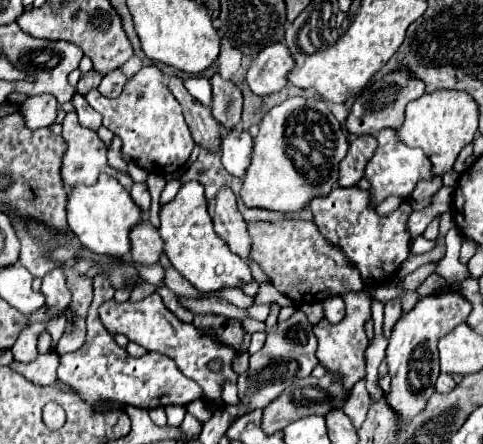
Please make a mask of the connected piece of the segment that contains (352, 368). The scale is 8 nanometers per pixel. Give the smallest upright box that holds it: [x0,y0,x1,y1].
[313,290,371,392]

